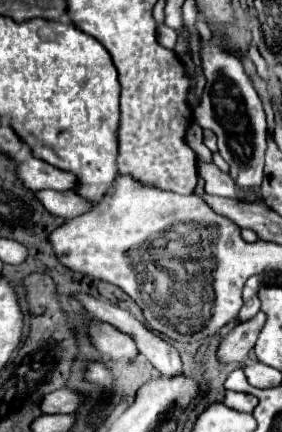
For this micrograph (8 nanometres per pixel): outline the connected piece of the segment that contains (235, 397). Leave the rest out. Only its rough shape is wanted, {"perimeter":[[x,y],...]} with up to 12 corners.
{"perimeter":[[226,392],[224,404],[238,412],[252,412],[256,396]]}

